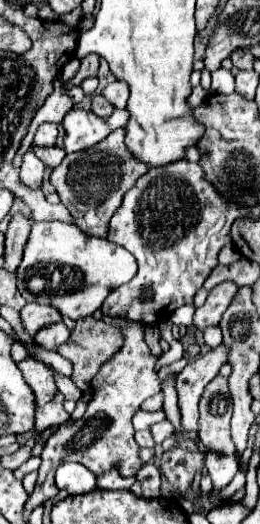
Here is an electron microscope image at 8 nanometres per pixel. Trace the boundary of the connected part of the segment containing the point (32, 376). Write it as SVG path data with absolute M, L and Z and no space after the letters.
M26 358L18 362L18 368L22 370L30 388L34 390L36 406L44 406L46 402L50 402L50 398L54 398L54 394L58 394L58 388L54 382L54 370L48 364L36 358Z

